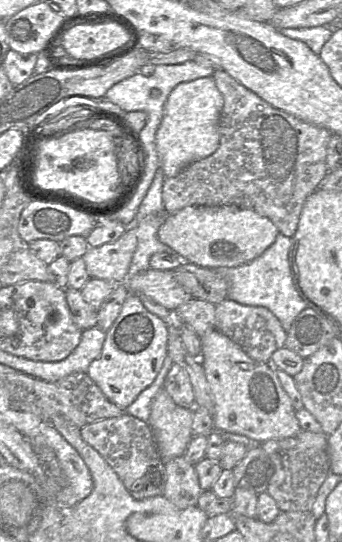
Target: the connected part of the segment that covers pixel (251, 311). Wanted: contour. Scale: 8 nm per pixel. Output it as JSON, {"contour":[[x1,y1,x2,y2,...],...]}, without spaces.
{"contour":[[229,299,215,305,215,330,239,345,250,358,261,363,270,363,272,354,284,347,287,338,287,332,270,310,239,304]]}

